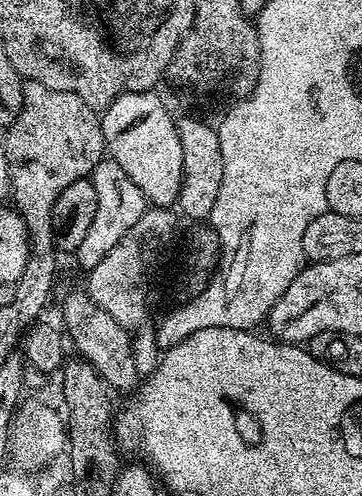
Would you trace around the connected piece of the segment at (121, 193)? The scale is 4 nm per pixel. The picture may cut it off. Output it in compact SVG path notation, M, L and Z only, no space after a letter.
M110 157L103 158L97 164L90 178L94 193L98 193L98 209L94 213L94 222L90 225L86 238L74 253L77 265L84 267L85 272L92 271L94 265L98 265L98 261L102 261L102 257L106 257L106 253L110 253L110 249L114 249L114 245L118 245L118 241L122 241L122 237L126 237L126 233L130 233L130 229L138 225L142 213L150 206L142 189L138 189L138 185L134 185L134 181L130 181L126 172Z

